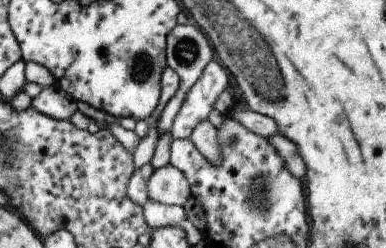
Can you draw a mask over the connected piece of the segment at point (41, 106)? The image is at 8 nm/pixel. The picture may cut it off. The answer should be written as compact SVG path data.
M57 85L45 87L37 97L31 99L31 107L43 115L49 115L57 121L69 121L71 115L77 111L77 101L73 101L65 91Z

